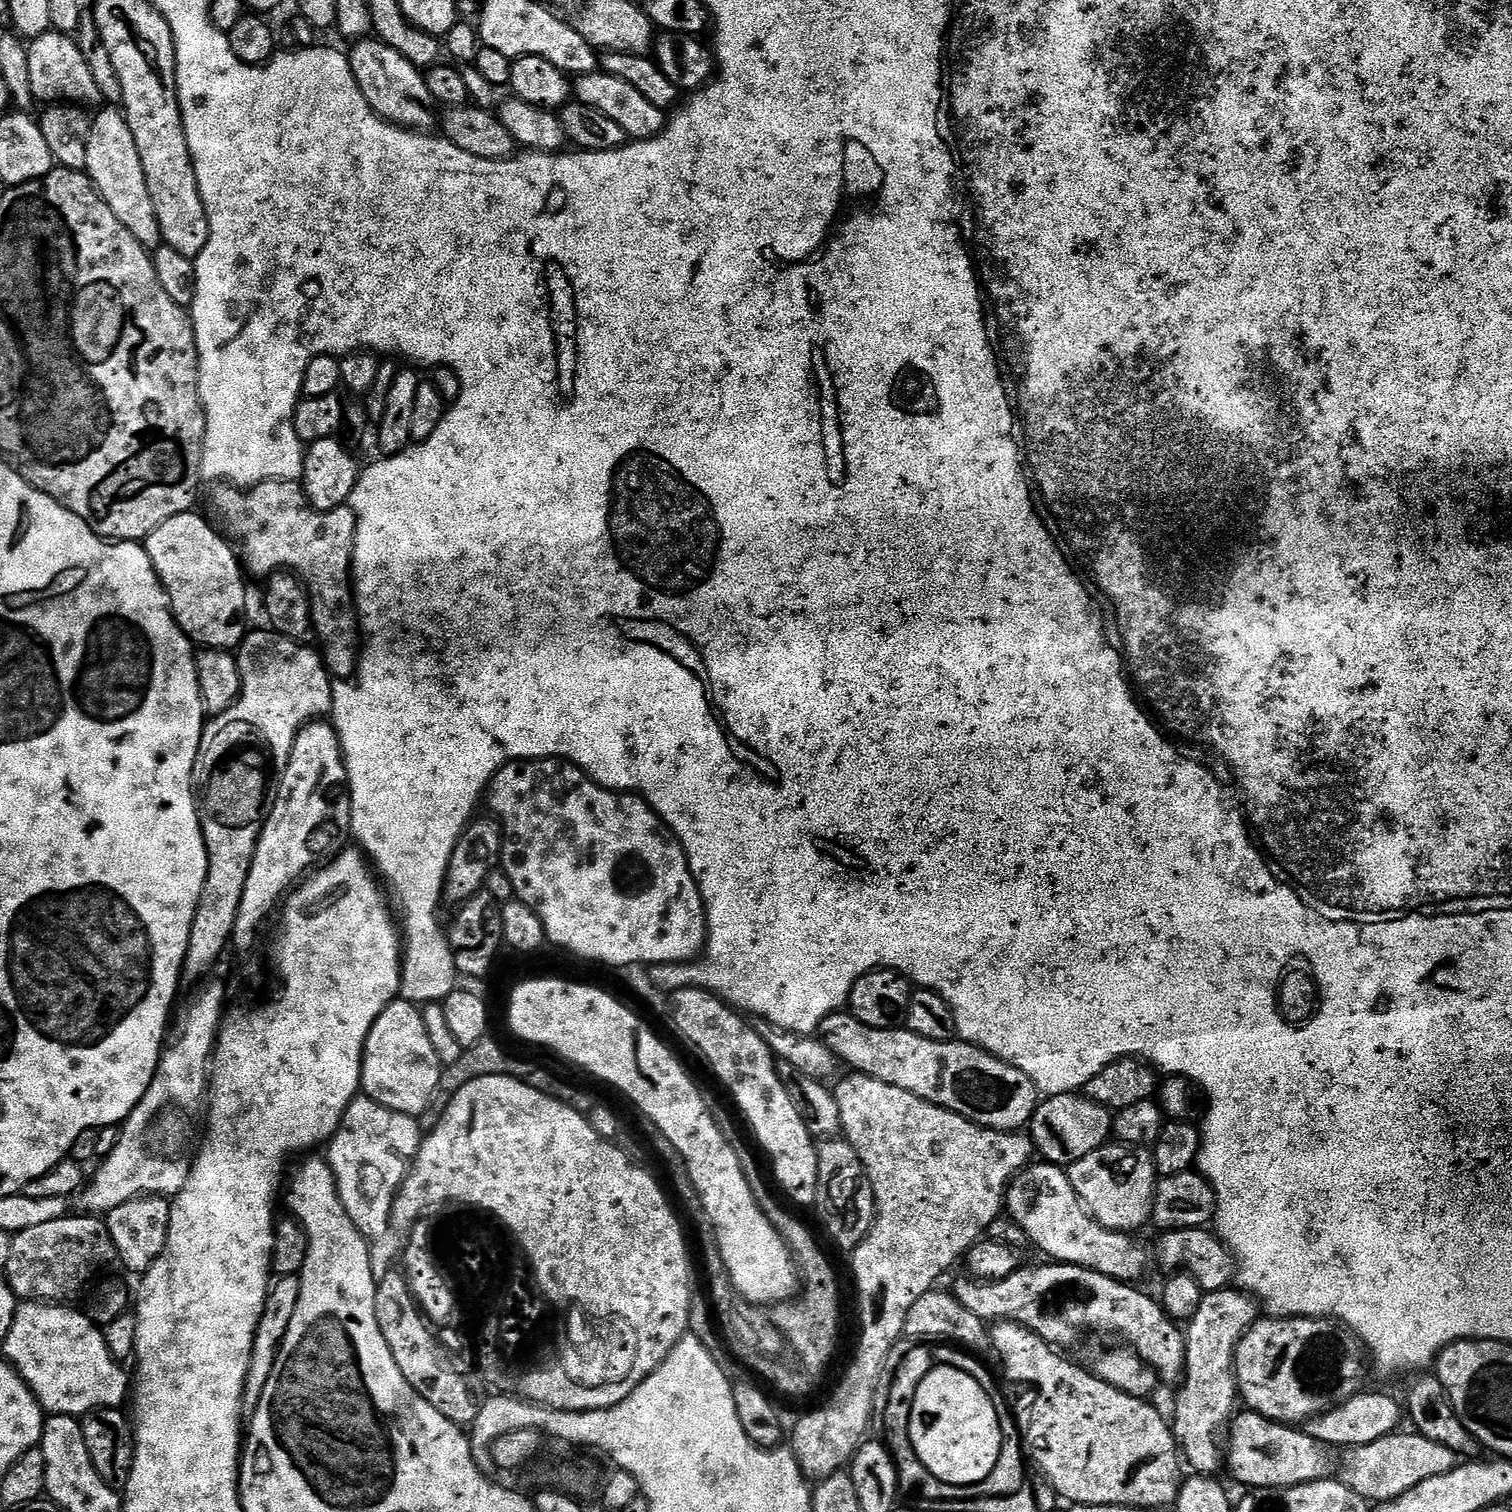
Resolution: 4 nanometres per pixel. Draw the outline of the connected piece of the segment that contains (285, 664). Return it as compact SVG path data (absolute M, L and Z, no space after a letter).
M275 630L249 631L235 653L240 671L240 697L236 705L207 721L211 728L224 728L224 720L248 720L262 734L272 751L277 769L288 764L296 734L307 724L327 717L332 710L334 680L324 666L323 655L315 647L295 644Z

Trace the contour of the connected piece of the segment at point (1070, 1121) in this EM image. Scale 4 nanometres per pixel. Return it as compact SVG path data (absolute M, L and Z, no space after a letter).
M1067 1092L1061 1096L1049 1096L1037 1103L1032 1115L1032 1147L1041 1161L1061 1166L1073 1164L1109 1143L1112 1136L1112 1117L1113 1113L1109 1109L1098 1106L1083 1094Z

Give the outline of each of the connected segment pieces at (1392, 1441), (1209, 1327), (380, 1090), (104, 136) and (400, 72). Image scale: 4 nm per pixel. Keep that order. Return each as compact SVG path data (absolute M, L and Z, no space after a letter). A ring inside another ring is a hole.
M1397 1430L1386 1438L1378 1438L1378 1442L1347 1449L1341 1455L1344 1457L1340 1460L1340 1483L1354 1490L1354 1494L1363 1500L1385 1504L1387 1500L1406 1494L1406 1490L1414 1490L1418 1482L1426 1482L1426 1478L1446 1474L1456 1467L1458 1457L1455 1452L1446 1450L1446 1446L1438 1446L1438 1442L1430 1442L1430 1438L1415 1431L1404 1431Z
M1229 1286L1217 1292L1205 1292L1202 1302L1198 1306L1198 1314L1187 1321L1186 1362L1184 1375L1179 1385L1180 1393L1176 1396L1176 1409L1170 1412L1172 1434L1176 1438L1179 1451L1183 1459L1192 1467L1196 1474L1216 1474L1222 1468L1222 1441L1226 1436L1226 1429L1237 1415L1238 1389L1236 1386L1236 1347L1240 1339L1246 1334L1248 1327L1258 1319L1258 1304L1249 1293Z
M403 998L393 1000L390 1006L386 1006L386 1010L382 1010L382 1014L378 1014L364 1043L364 1061L360 1075L363 1095L390 1110L419 1118L432 1105L434 1090L440 1081L441 1071L442 1065L438 1054L434 1054L434 1045L430 1042L430 1038L426 1038L426 1022L423 1011L413 1001Z
M114 106L101 109L92 119L86 171L94 186L100 191L100 197L114 210L118 222L138 238L143 248L155 249L161 243L158 210L154 210L154 198L146 186L146 174L142 170L142 158L138 158L138 146L134 146L134 134L126 122L123 113ZM106 109L106 110L104 110ZM100 140L108 140L103 144Z
M375 38L357 40L351 48L352 52L349 51L347 57L358 82L358 90L362 90L366 102L370 102L383 120L413 130L432 130L435 124L437 127L438 108L424 81L425 73L412 65L410 58L402 58L394 46L386 46L386 42Z

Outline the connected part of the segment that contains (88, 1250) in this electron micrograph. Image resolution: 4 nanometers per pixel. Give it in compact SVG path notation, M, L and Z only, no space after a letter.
M65 1214L62 1218L42 1222L42 1226L33 1226L31 1230L22 1230L12 1236L10 1246L10 1262L6 1269L8 1285L20 1302L43 1302L63 1305L72 1302L88 1288L88 1283L107 1266L111 1260L117 1259L116 1247L110 1238L107 1223L96 1214Z

